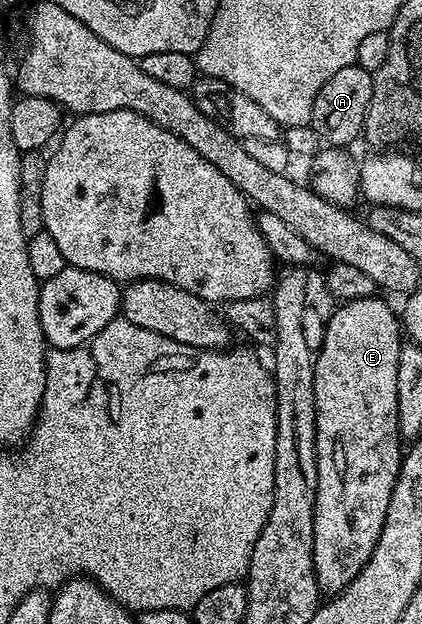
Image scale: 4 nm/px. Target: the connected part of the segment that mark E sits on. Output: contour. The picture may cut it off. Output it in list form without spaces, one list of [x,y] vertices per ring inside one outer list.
[[[375,295],[339,304],[339,309],[334,314],[329,314],[326,322],[326,338],[322,346],[316,350],[314,358],[314,390],[316,391],[316,443],[314,446],[316,447],[318,474],[316,475],[312,555],[314,556],[314,574],[318,580],[319,590],[326,595],[343,593],[352,583],[352,579],[356,579],[356,575],[360,575],[364,563],[368,563],[368,559],[380,539],[380,531],[384,531],[388,503],[392,499],[394,484],[398,482],[398,472],[404,456],[404,441],[398,431],[398,412],[396,411],[396,367],[400,364],[400,347],[404,344],[404,337],[400,332],[399,314],[395,310],[393,313],[389,303],[381,301],[380,298],[381,296]]]

